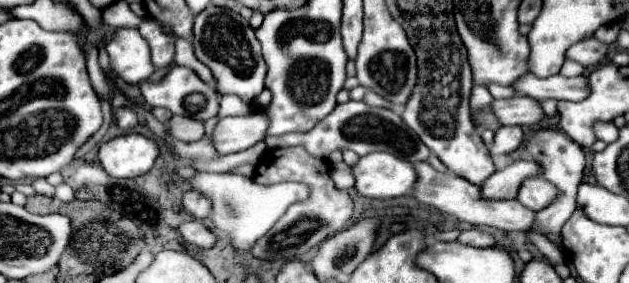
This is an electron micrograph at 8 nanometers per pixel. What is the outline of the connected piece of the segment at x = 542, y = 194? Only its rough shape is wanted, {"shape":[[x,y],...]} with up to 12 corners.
{"shape":[[527,177],[517,201],[541,211],[557,189],[543,177]]}

